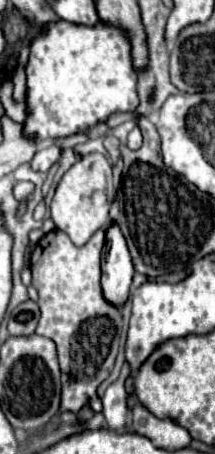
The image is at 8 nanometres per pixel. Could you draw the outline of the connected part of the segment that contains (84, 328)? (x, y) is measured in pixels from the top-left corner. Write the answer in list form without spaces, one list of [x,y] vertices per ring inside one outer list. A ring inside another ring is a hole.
[[[54,229],[48,235],[44,235],[38,245],[32,251],[32,285],[38,291],[38,307],[40,307],[40,323],[36,327],[38,335],[50,337],[58,347],[58,359],[62,369],[62,407],[64,411],[78,413],[90,397],[96,395],[96,387],[110,375],[116,355],[118,355],[118,343],[120,343],[120,331],[122,331],[122,313],[112,303],[106,303],[100,287],[100,253],[104,247],[104,229],[96,231],[90,241],[82,247],[76,247],[70,237]]]

